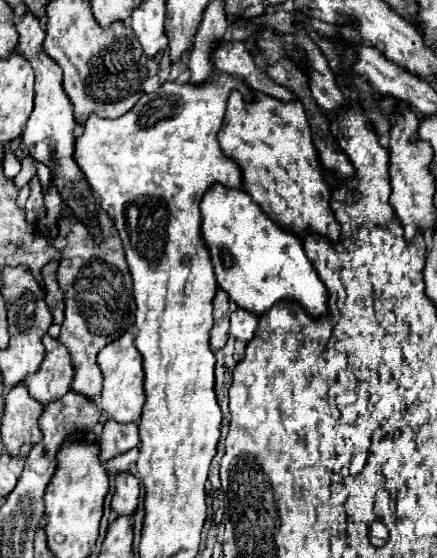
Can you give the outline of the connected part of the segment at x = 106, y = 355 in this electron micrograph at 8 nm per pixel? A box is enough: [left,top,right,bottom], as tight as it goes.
[98,332,144,422]

